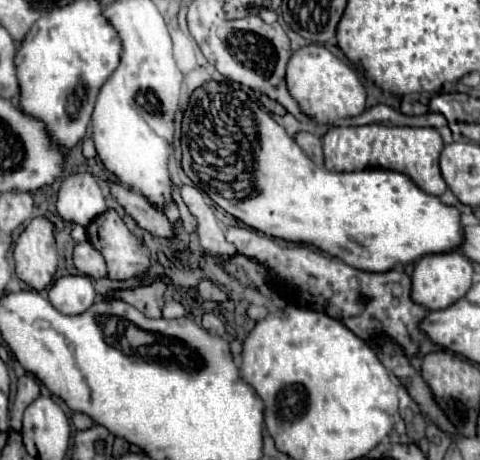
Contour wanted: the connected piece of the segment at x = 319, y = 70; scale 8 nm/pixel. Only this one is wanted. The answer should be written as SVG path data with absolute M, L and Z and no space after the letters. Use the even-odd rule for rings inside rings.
M310 44L296 50L286 68L286 84L290 96L298 102L302 114L316 124L332 124L340 118L354 118L364 112L366 90L360 84L356 72L330 54L324 46Z

